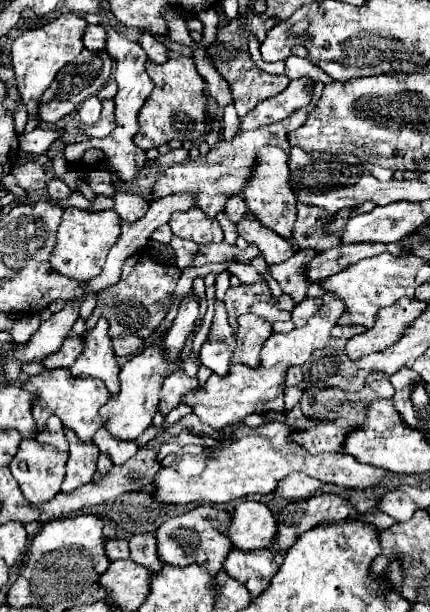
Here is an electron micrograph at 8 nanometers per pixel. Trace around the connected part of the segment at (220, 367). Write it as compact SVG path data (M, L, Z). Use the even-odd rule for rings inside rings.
M215 300L215 318L209 336L201 346L201 364L211 368L217 376L227 376L235 346L235 332L227 322L225 306L223 302Z

